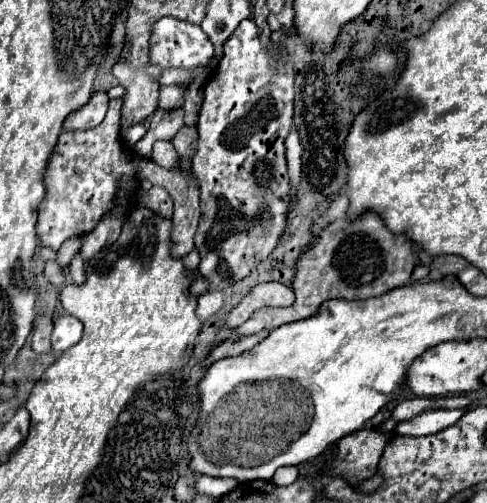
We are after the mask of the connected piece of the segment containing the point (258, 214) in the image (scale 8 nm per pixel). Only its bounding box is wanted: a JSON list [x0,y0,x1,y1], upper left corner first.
[192,19,294,291]

